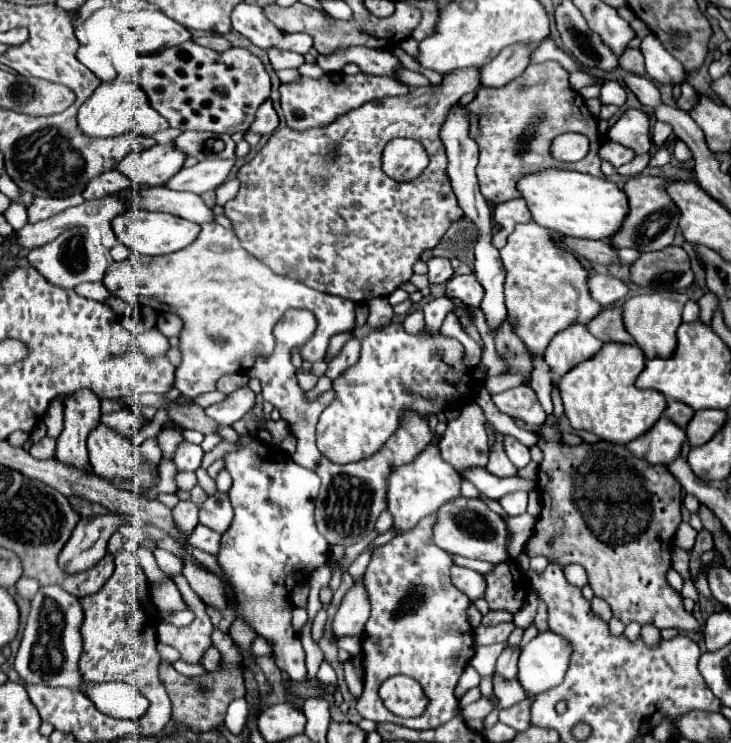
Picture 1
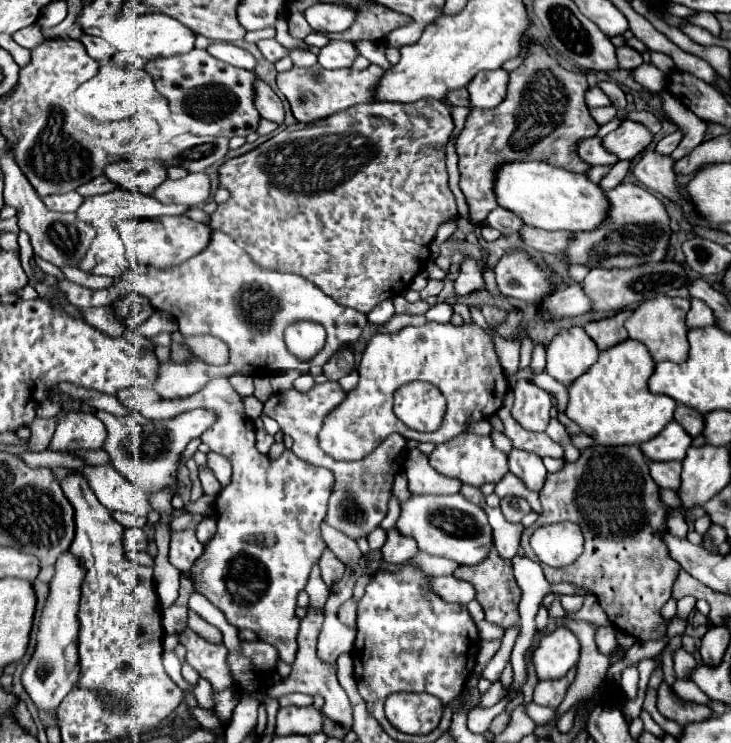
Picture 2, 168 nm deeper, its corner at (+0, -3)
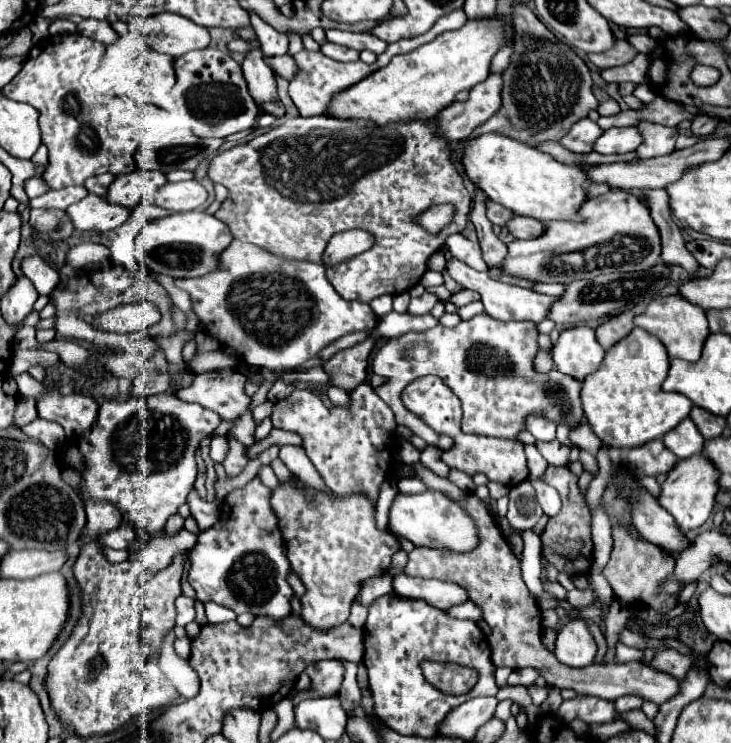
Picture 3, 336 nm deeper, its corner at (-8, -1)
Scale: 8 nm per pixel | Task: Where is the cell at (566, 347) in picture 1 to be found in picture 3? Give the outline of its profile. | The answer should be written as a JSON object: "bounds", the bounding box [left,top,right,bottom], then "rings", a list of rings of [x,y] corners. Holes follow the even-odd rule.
{"bounds":[552,326,604,382],"rings":[[[576,326],[560,332],[552,350],[552,360],[556,370],[582,382],[588,374],[598,370],[604,360],[604,350],[592,328]]]}

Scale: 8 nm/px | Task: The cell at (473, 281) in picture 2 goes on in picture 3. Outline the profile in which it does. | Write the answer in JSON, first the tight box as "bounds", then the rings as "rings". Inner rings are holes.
{"bounds":[446,234,488,272],"rings":[[[450,234],[446,238],[446,246],[448,246],[450,254],[456,260],[462,260],[464,264],[468,264],[470,268],[480,270],[480,272],[486,272],[488,270],[484,258],[482,258],[482,250],[480,250],[478,242],[472,242],[470,238],[466,238],[462,234]]]}

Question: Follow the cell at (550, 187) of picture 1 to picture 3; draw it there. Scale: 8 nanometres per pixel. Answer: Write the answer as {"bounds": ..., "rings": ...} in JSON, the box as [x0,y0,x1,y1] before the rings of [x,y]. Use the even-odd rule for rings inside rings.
{"bounds":[462,134,588,222],"rings":[[[484,134],[482,138],[476,140],[464,140],[464,146],[466,146],[466,154],[462,160],[464,172],[470,178],[470,182],[482,188],[482,192],[490,200],[512,210],[516,216],[530,216],[540,222],[548,220],[582,222],[578,210],[588,200],[588,192],[584,188],[588,176],[580,168],[566,166],[546,152],[540,152],[536,148],[524,146],[508,136],[498,134]]]}

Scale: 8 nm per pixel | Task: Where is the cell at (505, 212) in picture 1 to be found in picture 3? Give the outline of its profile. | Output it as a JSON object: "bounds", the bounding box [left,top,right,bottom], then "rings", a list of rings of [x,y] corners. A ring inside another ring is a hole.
{"bounds":[488,202,514,226],"rings":[[[488,202],[488,218],[492,224],[498,224],[498,226],[506,226],[508,220],[514,218],[514,214],[510,210],[506,210],[504,206],[496,204],[496,202]]]}

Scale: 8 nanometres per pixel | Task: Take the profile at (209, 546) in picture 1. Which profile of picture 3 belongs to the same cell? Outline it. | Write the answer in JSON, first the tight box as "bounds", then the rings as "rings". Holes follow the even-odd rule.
{"bounds":[188,490,220,532],"rings":[[[196,490],[190,494],[188,498],[188,504],[190,504],[190,510],[192,510],[192,516],[196,518],[198,522],[198,528],[200,532],[212,528],[216,522],[218,522],[218,516],[220,516],[220,506],[216,502],[204,502],[198,498]]]}

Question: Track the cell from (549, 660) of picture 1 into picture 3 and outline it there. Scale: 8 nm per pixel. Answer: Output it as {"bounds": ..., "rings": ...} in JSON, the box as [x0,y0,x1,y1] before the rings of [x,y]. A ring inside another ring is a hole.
{"bounds":[554,620,596,668],"rings":[[[574,620],[566,624],[556,638],[554,656],[572,668],[588,666],[596,656],[596,642],[586,628],[584,620]]]}

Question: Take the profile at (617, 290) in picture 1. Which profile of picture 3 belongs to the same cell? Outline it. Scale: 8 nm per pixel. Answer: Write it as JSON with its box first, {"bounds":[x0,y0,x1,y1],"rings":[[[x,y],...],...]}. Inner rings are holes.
{"bounds":[446,258,558,324],"rings":[[[456,258],[448,260],[446,268],[458,284],[462,284],[464,288],[476,290],[482,296],[480,300],[484,304],[484,310],[492,318],[498,318],[498,320],[532,320],[532,322],[538,324],[550,314],[554,302],[558,300],[558,296],[548,296],[548,294],[540,294],[540,292],[534,292],[534,290],[528,290],[528,288],[520,288],[520,286],[512,286],[512,284],[492,280],[486,272],[476,272],[470,266],[466,266],[464,262],[458,262]]]}

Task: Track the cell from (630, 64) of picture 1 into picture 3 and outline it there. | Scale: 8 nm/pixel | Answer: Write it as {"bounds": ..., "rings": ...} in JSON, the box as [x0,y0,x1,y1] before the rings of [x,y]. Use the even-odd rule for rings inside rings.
{"bounds":[588,40,638,68],"rings":[[[616,40],[612,50],[604,52],[604,54],[592,54],[588,58],[598,68],[614,68],[614,66],[624,66],[624,64],[632,62],[636,54],[638,54],[638,50],[628,40]]]}

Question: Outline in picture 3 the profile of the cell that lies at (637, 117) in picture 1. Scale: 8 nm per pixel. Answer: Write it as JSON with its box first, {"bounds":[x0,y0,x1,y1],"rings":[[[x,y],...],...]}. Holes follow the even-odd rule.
{"bounds":[596,128,642,154],"rings":[[[610,128],[598,138],[596,152],[600,154],[626,154],[636,152],[636,148],[642,144],[642,134],[636,128]]]}

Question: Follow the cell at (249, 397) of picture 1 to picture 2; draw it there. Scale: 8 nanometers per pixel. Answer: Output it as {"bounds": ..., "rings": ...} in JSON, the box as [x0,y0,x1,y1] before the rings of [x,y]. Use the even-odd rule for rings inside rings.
{"bounds":[96,410,216,494],"rings":[[[102,410],[96,412],[96,416],[104,422],[108,430],[102,450],[108,452],[112,468],[128,478],[128,482],[140,488],[144,494],[152,494],[164,488],[178,488],[178,460],[186,450],[186,444],[192,438],[198,438],[204,430],[208,430],[216,418],[210,410],[190,410],[168,420],[148,420],[140,412],[130,412],[128,416],[120,418]]]}

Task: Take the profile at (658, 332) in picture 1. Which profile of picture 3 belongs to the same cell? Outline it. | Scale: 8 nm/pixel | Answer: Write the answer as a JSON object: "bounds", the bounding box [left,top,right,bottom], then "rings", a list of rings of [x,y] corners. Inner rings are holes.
{"bounds":[634,296,708,362],"rings":[[[664,296],[664,298],[654,298],[646,312],[634,318],[634,324],[644,328],[646,332],[654,334],[668,350],[670,358],[682,358],[686,362],[696,362],[700,358],[702,346],[708,332],[708,322],[706,322],[706,314],[700,306],[690,304],[684,296]]]}

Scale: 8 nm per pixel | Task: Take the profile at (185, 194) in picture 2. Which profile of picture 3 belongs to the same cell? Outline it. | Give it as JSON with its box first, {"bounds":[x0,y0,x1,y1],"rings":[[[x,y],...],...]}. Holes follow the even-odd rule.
{"bounds":[154,180,208,212],"rings":[[[198,180],[190,182],[168,182],[154,196],[154,204],[172,212],[188,212],[202,206],[208,198],[206,188]]]}

